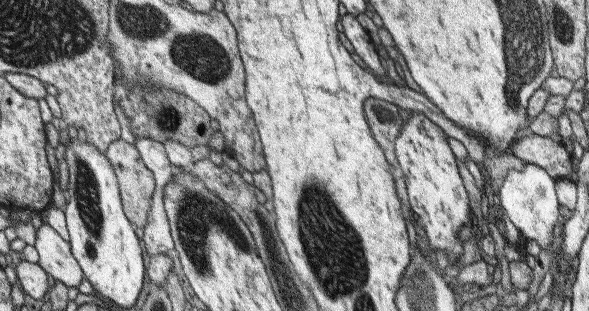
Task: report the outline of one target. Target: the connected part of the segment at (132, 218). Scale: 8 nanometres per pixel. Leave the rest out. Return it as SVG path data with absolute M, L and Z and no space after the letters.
M121 139L107 145L103 155L115 172L125 217L133 225L143 228L155 188L151 171L145 168L134 145Z

